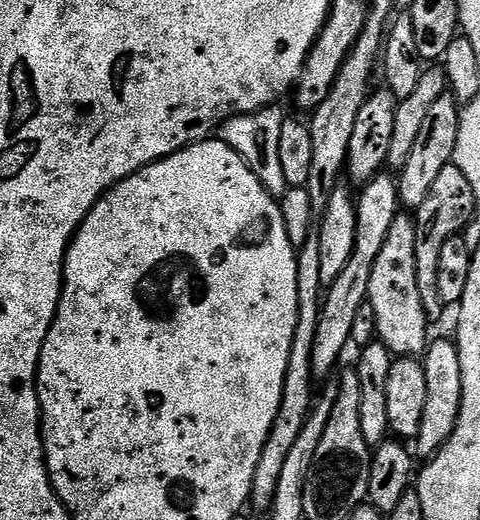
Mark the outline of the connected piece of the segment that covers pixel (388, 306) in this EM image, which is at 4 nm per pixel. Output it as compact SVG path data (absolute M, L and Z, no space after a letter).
M399 215L387 231L387 240L383 242L383 251L371 267L371 283L367 294L367 305L373 308L373 321L377 324L376 335L379 341L389 349L394 358L420 358L430 340L431 322L425 315L423 299L419 299L419 283L415 271L415 243L417 242L417 223L412 216Z

